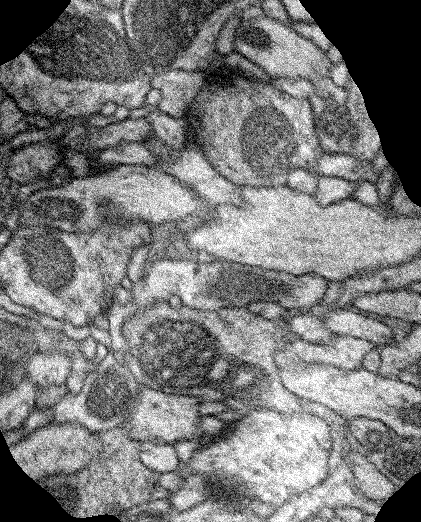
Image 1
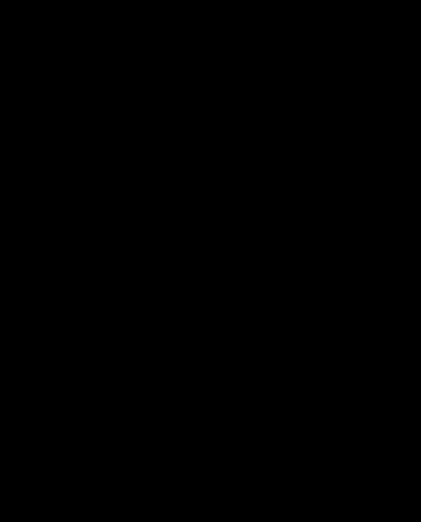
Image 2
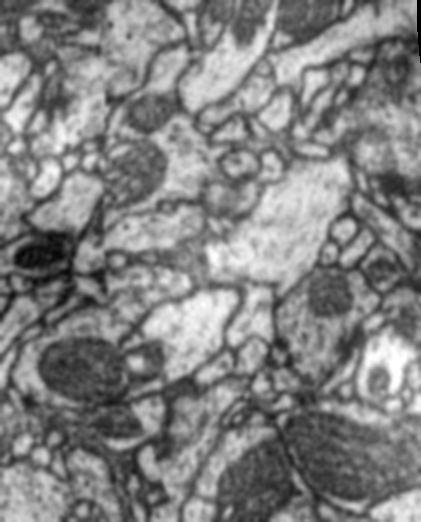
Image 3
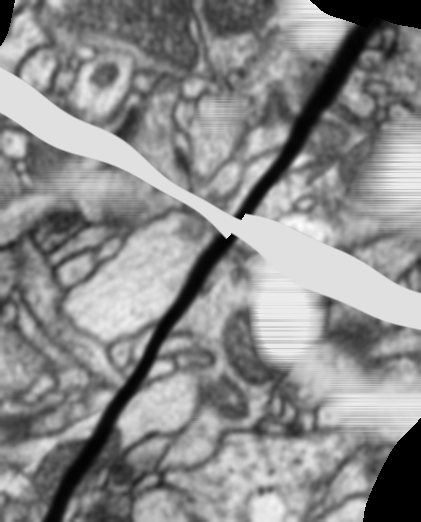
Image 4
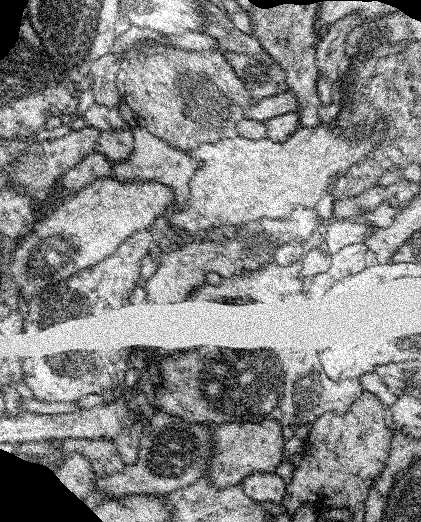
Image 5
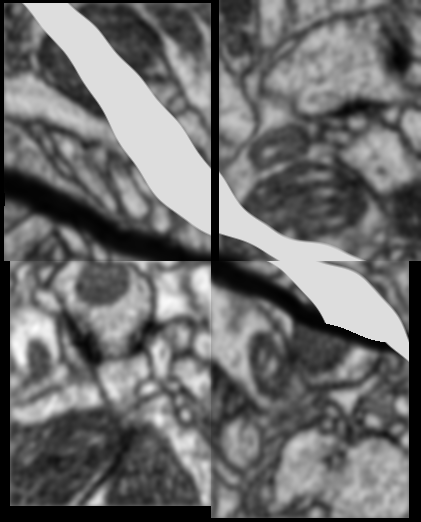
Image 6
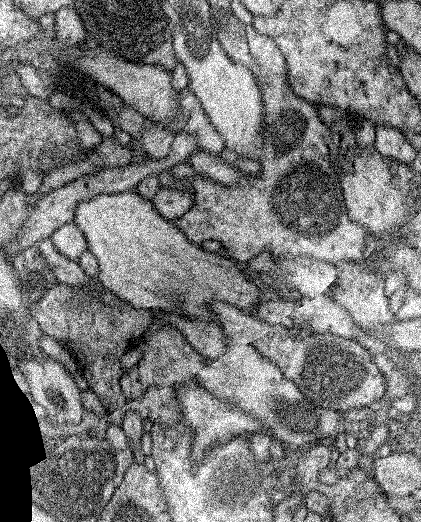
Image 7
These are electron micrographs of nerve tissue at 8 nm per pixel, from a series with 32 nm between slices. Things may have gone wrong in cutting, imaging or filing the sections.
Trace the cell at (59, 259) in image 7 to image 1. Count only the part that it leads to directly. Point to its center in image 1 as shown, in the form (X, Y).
(346, 164)

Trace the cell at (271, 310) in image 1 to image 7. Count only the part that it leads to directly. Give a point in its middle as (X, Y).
(170, 204)

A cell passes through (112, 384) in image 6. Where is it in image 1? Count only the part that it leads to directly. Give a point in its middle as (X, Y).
(180, 88)

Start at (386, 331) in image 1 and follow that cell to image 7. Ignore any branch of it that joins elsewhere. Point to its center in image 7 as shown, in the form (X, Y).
(158, 143)

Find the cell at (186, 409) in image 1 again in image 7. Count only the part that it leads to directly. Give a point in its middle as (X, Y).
(382, 195)

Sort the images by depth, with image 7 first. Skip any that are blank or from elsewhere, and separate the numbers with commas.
7, 4, 3, 5, 6, 1

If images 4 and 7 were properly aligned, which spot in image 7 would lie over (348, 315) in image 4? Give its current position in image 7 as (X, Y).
(356, 279)

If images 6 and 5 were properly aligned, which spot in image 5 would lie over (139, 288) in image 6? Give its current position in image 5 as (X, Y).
(184, 134)

